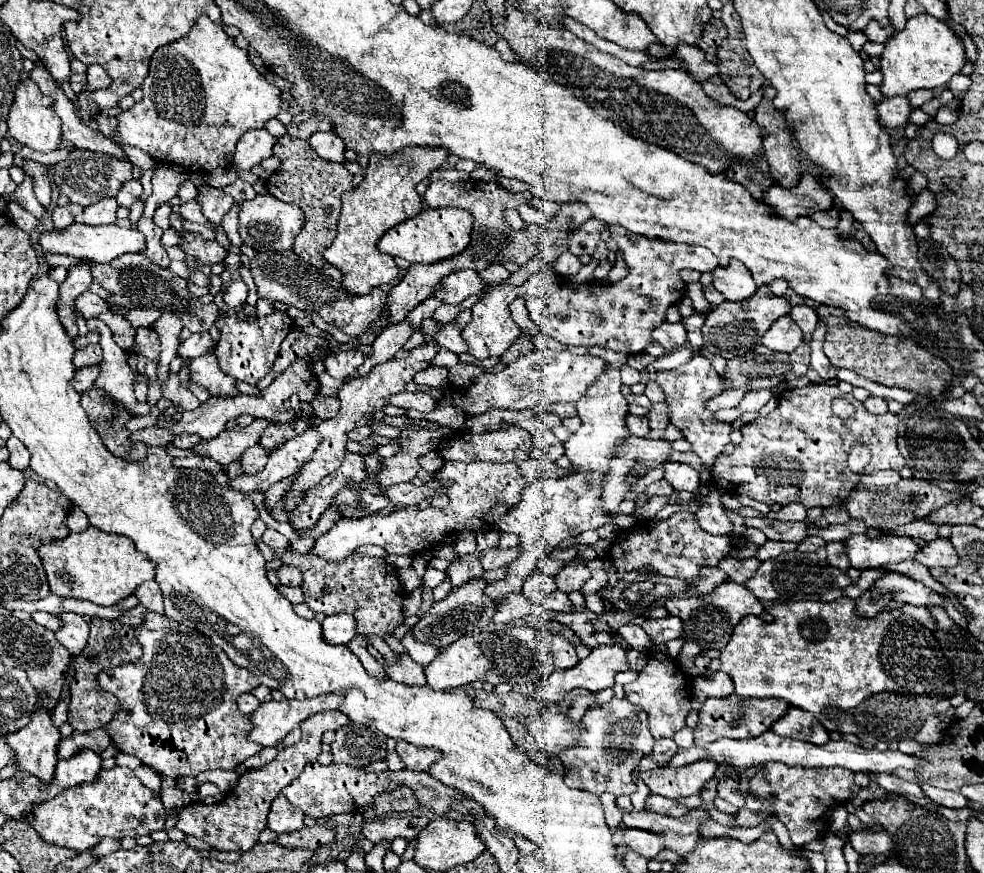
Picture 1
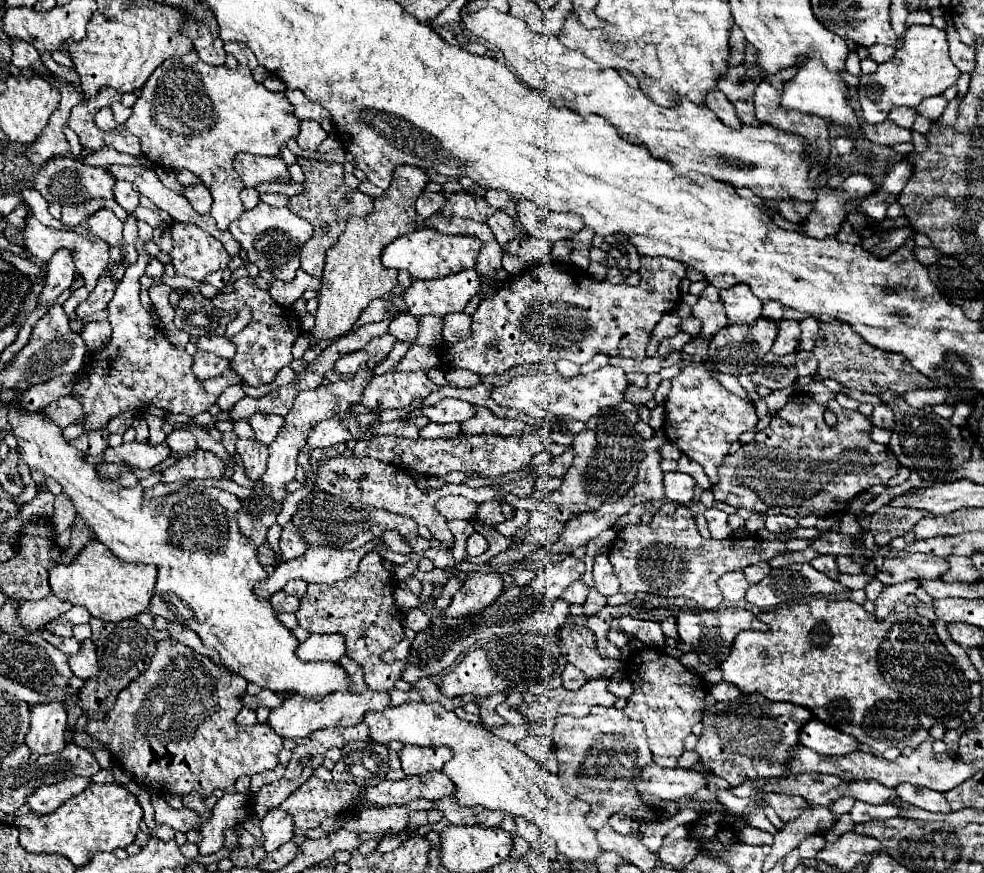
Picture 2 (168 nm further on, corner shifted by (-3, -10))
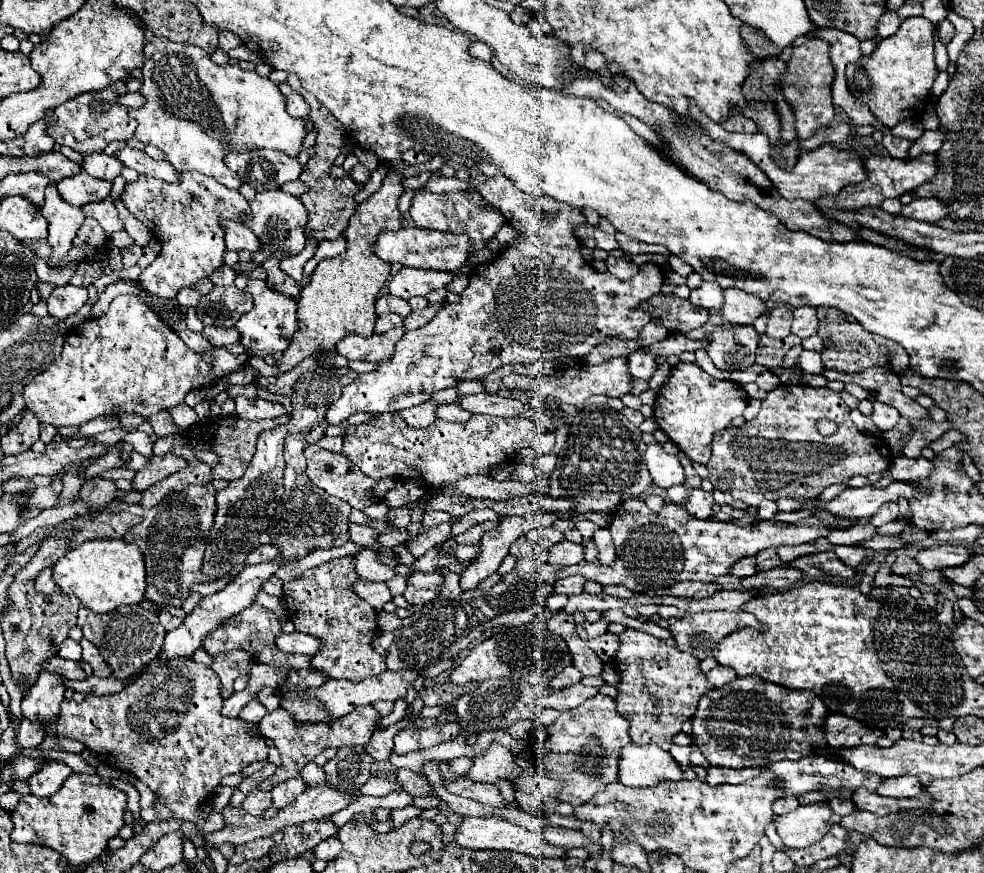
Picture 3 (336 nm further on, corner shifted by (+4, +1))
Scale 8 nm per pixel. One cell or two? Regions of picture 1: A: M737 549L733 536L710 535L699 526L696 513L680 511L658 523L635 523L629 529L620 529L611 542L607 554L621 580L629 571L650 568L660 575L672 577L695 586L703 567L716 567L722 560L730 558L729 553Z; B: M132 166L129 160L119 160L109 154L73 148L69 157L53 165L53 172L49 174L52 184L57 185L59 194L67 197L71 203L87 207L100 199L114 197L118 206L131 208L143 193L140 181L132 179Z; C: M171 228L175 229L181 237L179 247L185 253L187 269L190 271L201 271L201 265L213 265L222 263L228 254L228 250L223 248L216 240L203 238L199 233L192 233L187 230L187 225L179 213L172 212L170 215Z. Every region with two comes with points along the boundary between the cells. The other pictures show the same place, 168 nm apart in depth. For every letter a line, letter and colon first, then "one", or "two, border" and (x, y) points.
A: one
B: two, border (131, 177), (120, 186), (114, 197)
C: one

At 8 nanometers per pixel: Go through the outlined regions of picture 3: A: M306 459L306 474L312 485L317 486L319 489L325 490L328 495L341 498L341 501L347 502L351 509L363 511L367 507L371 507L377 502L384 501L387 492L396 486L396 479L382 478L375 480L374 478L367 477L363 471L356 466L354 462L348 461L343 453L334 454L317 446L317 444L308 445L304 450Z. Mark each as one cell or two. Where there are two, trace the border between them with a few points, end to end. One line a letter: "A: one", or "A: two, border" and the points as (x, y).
A: one

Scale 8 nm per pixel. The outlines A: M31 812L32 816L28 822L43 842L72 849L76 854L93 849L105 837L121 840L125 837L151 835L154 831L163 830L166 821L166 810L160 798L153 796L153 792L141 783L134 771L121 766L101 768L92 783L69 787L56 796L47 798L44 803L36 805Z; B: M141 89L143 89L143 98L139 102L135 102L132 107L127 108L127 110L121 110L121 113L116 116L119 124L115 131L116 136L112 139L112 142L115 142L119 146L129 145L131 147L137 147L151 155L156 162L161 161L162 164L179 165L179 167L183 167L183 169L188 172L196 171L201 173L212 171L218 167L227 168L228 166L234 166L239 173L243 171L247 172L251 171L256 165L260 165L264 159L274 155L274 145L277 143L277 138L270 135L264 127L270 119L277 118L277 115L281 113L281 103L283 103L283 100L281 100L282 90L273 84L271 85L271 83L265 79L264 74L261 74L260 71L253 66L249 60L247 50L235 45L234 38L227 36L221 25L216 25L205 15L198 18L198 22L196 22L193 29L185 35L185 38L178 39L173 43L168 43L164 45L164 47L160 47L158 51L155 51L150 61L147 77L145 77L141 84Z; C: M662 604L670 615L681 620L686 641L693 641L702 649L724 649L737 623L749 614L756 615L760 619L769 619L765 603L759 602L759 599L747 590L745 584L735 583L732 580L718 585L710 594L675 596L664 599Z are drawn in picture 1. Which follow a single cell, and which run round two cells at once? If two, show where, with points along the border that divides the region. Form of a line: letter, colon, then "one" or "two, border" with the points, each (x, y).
A: one
B: two, border (263, 128), (247, 130), (238, 139), (234, 146), (231, 160), (232, 165)
C: one

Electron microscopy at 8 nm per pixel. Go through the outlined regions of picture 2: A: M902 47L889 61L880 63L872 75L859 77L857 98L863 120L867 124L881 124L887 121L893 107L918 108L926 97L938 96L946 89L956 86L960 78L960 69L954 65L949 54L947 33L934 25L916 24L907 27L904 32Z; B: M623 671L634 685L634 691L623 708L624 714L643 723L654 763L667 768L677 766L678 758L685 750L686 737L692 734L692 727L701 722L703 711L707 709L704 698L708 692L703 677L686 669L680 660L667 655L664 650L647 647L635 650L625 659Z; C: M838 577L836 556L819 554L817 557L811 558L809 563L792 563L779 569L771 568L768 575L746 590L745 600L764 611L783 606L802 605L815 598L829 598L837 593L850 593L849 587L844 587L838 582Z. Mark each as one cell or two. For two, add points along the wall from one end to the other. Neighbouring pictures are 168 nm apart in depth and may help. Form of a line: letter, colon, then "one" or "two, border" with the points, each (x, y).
A: one
B: one
C: two, border (808, 563), (823, 572), (837, 580)

